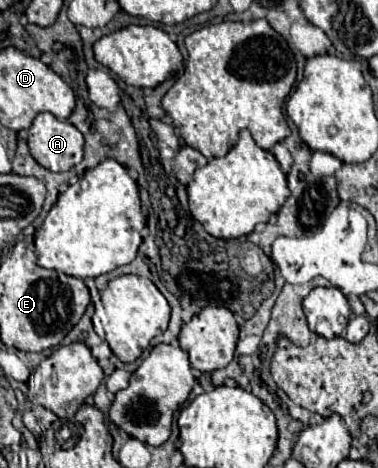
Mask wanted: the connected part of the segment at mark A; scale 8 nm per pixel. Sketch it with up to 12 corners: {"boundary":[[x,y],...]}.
{"boundary":[[42,112],[28,148],[44,168],[66,172],[82,160],[84,136]]}

